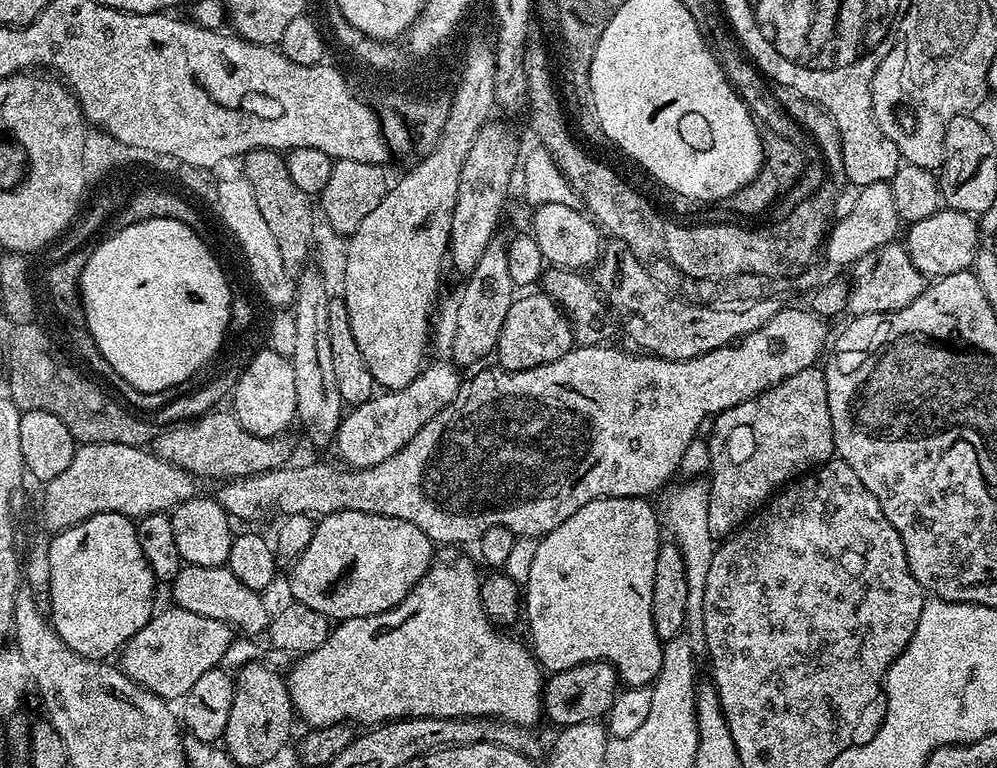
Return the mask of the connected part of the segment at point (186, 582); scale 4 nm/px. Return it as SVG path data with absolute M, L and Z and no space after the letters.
M184 564L180 572L171 580L171 603L182 610L190 610L190 614L202 614L202 618L218 618L232 625L233 629L240 628L245 637L256 638L267 633L270 619L270 608L264 605L265 597L259 592L250 590L234 578L228 567L194 566Z

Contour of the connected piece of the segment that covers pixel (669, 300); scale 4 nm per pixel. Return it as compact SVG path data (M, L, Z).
M617 243L615 247L616 256L603 257L599 265L600 273L594 276L594 283L619 323L620 320L624 323L629 338L640 347L637 349L645 353L664 360L689 360L715 348L735 345L745 336L766 326L766 322L770 322L770 318L781 310L781 301L776 298L742 300L727 306L689 302L650 278L642 262L630 254L626 245Z

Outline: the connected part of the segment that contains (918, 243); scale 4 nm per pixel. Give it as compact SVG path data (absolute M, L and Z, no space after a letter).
M945 207L930 214L930 218L922 218L922 222L907 225L907 231L906 247L910 258L926 278L967 272L975 265L980 245L980 226L977 217Z

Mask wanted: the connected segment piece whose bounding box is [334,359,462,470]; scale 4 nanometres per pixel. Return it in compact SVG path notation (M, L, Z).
M444 360L437 364L429 363L414 378L414 382L410 382L410 386L373 394L366 402L355 405L341 419L334 449L349 469L378 466L378 462L386 462L386 458L398 454L398 450L402 450L402 446L406 446L406 442L410 442L410 438L414 438L414 434L418 434L418 430L422 430L422 426L426 426L434 414L441 412L456 397L462 376L459 376L461 373L457 365Z

